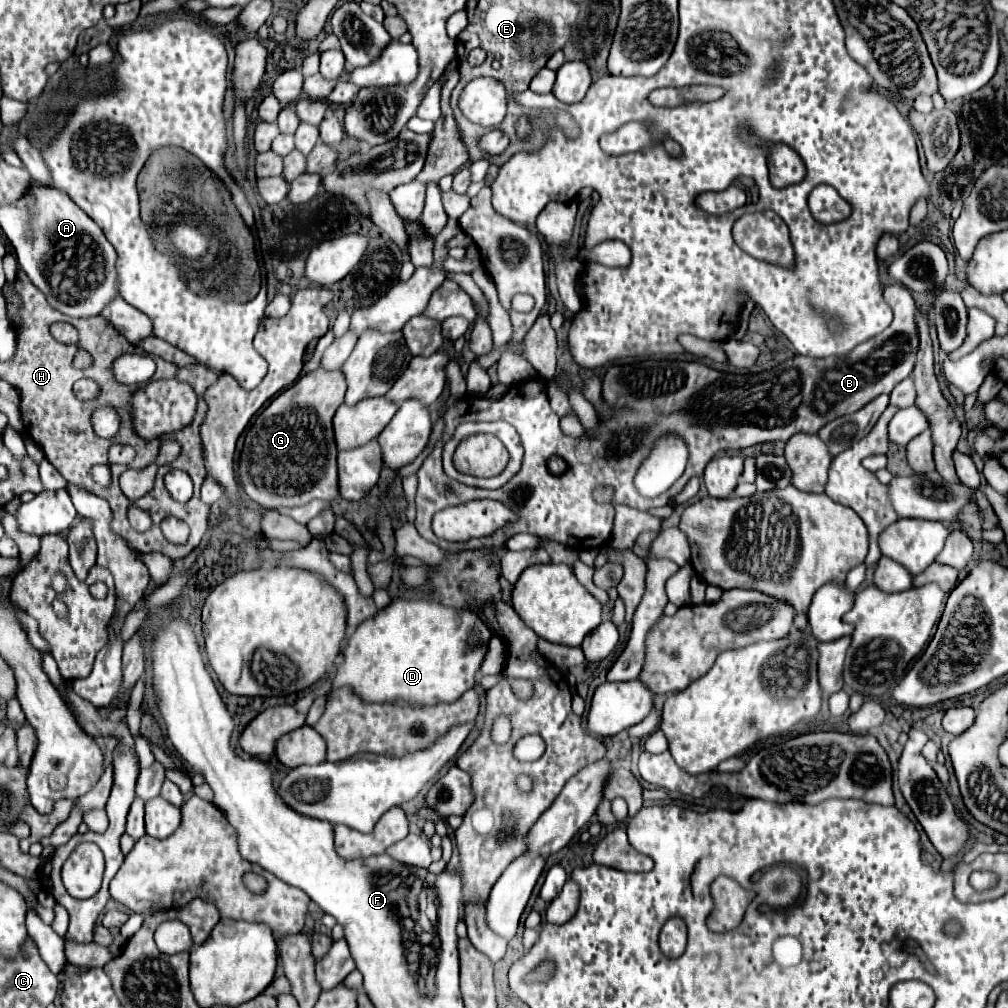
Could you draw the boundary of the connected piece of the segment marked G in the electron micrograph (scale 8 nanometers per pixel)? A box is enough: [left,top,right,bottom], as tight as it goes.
[239,367,347,525]

